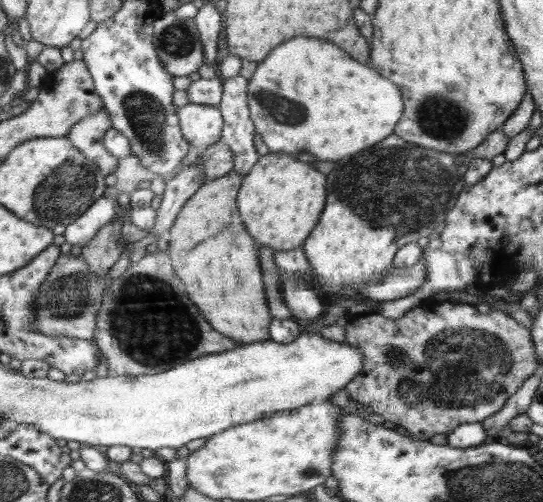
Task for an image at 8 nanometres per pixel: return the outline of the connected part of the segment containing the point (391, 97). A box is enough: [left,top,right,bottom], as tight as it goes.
[249,37,403,161]

